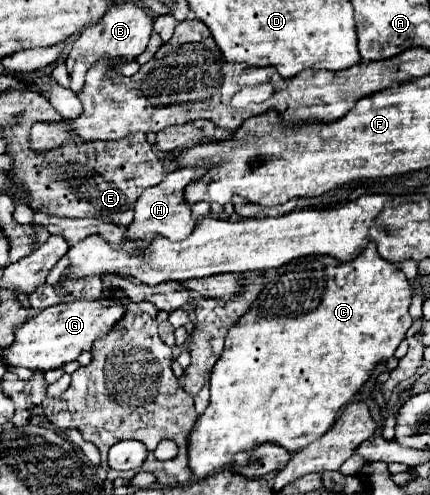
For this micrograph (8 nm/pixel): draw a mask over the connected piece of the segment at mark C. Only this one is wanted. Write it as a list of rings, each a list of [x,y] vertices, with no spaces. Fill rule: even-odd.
[[[367,245],[365,251],[359,257],[355,257],[353,261],[339,261],[339,259],[329,257],[329,255],[315,255],[315,257],[309,255],[309,257],[293,259],[293,263],[287,263],[287,265],[279,267],[277,271],[271,271],[269,275],[275,275],[275,279],[265,285],[265,289],[261,291],[257,301],[251,305],[249,313],[243,315],[239,319],[239,323],[229,329],[227,339],[225,339],[225,351],[213,367],[211,403],[209,403],[207,411],[197,419],[195,429],[191,433],[191,441],[189,441],[189,467],[191,467],[193,475],[197,475],[199,479],[207,477],[209,473],[213,473],[217,469],[229,467],[233,463],[235,453],[251,451],[257,443],[271,441],[271,443],[277,443],[277,445],[285,447],[287,451],[295,453],[295,451],[303,449],[305,445],[313,443],[315,439],[319,439],[321,435],[325,435],[325,431],[329,431],[329,427],[335,423],[341,407],[345,407],[349,403],[349,399],[355,393],[359,393],[361,387],[367,383],[367,379],[373,375],[373,369],[377,367],[377,363],[387,361],[395,355],[399,343],[405,339],[405,333],[411,327],[411,317],[409,317],[411,287],[409,287],[409,281],[399,267],[395,267],[393,263],[389,263],[377,255],[377,245]]]

